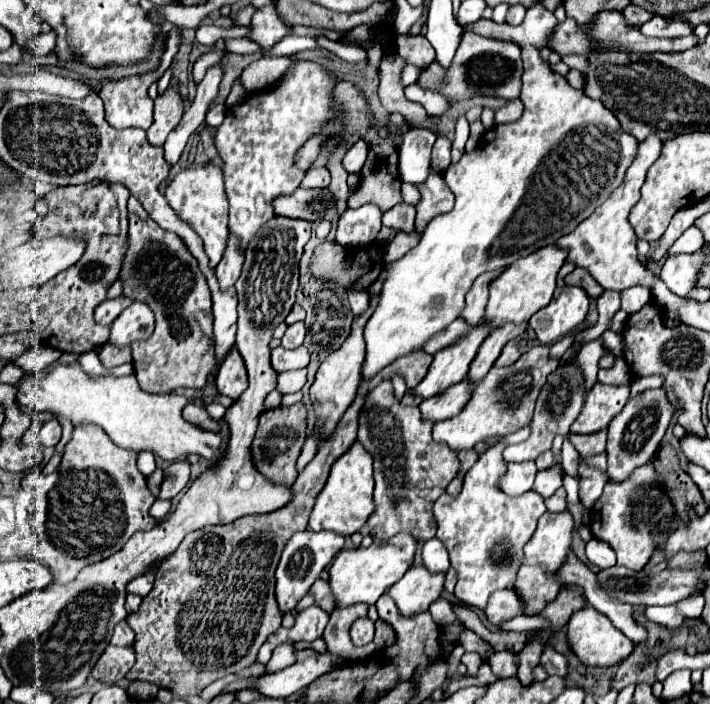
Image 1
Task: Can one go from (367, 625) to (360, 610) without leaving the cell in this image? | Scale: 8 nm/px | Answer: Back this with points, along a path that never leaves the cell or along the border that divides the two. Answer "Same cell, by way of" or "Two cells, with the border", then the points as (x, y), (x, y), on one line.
Two cells, with the border (367, 617), (358, 619), (352, 625), (349, 634), (352, 643), (356, 647), (367, 645), (373, 641)

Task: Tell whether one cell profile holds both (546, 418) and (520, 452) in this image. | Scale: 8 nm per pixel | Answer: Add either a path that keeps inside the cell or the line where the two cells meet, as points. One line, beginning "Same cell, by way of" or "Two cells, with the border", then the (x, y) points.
Same cell, by way of (536, 431), (523, 453)

